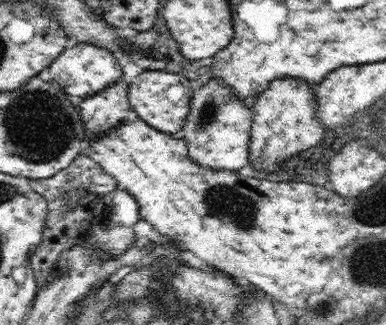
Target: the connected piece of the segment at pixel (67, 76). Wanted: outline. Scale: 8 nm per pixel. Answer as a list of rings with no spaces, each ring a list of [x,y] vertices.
[[[78,44],[74,48],[64,49],[58,58],[50,63],[49,68],[50,76],[64,88],[66,94],[80,96],[83,99],[104,90],[110,84],[113,85],[118,78],[126,77],[125,70],[118,65],[110,50],[92,44]]]

